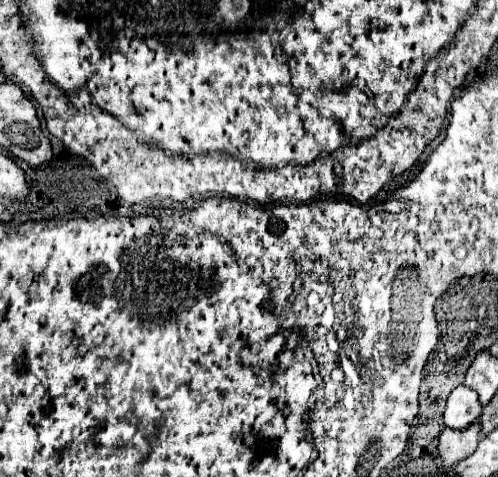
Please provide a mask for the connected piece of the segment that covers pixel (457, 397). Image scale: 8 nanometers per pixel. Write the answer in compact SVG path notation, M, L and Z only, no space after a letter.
M458 386L450 392L444 410L446 426L454 430L462 430L480 418L482 406L478 402L478 394L468 386Z

